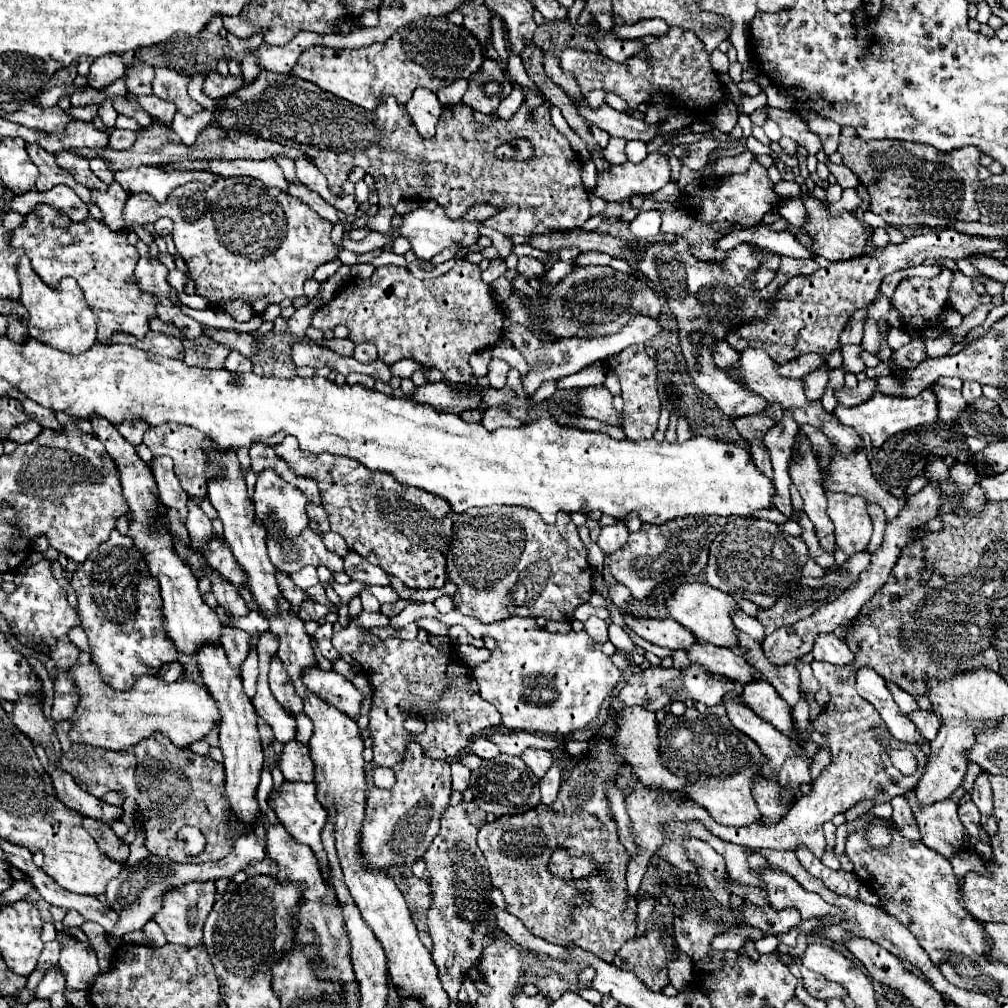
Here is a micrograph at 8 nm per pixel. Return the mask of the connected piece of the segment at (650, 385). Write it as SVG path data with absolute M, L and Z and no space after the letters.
M632 345L618 355L606 359L606 365L616 371L620 385L622 385L622 399L626 403L626 425L624 433L628 439L650 439L656 431L656 423L660 417L660 401L658 401L658 371L656 361L646 353L644 345Z

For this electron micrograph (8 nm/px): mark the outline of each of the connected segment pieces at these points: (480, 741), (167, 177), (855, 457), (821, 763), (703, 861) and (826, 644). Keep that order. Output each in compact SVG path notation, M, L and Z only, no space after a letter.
M478 737L478 739L474 739L466 749L468 749L468 753L478 755L480 759L494 759L496 755L500 755L498 747L494 747L486 737Z
M140 165L138 169L124 169L114 171L116 183L124 187L126 193L138 193L146 191L156 201L164 201L168 193L182 183L188 181L202 181L202 183L214 183L218 177L208 171L162 171L160 167L152 165Z
M834 449L830 453L830 463L826 471L822 471L822 485L824 489L830 491L862 495L866 501L880 505L888 519L896 517L900 507L904 507L904 499L896 499L894 495L888 495L874 479L866 451L844 455L838 449Z
M823 735L823 738L825 746L816 753L812 761L812 765L810 765L810 777L812 777L810 785L814 785L814 783L816 783L816 779L820 777L820 773L824 771L825 767L829 765L831 761L830 749L828 747L826 735Z
M700 839L684 841L684 849L686 849L688 859L692 863L696 863L696 867L698 867L696 873L700 875L700 879L704 879L704 883L710 889L710 893L714 895L714 899L722 907L728 907L730 891L728 891L728 885L724 881L724 875L726 875L724 857L718 855L708 843L704 843Z
M834 633L818 635L812 655L816 661L826 661L832 665L852 665L852 661L854 661L854 653Z

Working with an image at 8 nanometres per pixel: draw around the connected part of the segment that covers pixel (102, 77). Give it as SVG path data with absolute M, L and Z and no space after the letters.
M102 55L94 61L90 75L88 75L88 85L94 89L104 89L112 85L116 79L120 79L126 73L124 63L118 55Z

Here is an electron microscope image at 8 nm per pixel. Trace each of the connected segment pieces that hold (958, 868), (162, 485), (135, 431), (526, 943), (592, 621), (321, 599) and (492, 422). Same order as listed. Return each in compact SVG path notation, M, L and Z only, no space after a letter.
M969 851L957 853L950 863L952 863L952 867L954 867L954 873L956 873L960 879L963 879L965 875L971 871L980 873L980 875L989 876L979 856L976 853L972 853L972 851L970 851L970 853Z
M160 457L154 459L154 467L152 473L156 477L158 483L158 495L160 495L160 503L164 503L166 507L174 507L180 513L182 523L186 523L186 503L188 503L188 495L186 491L180 487L178 477L172 471L172 459L170 457Z
M124 421L124 423L116 425L116 429L120 431L120 435L122 435L128 443L132 443L132 445L136 447L136 445L140 445L142 435L144 435L144 431L148 429L148 425L146 425L144 421Z
M494 909L494 921L496 925L512 939L516 941L518 945L522 945L524 949L532 949L532 951L540 951L540 953L546 953L550 957L558 957L558 959L566 959L568 957L568 951L560 945L550 945L548 941L540 939L540 937L534 937L516 917L512 917L508 911L500 911L500 909Z
M590 617L586 623L584 623L584 629L586 633L598 641L598 643L606 643L608 641L608 623L598 619L598 617Z
M318 583L318 585L310 587L310 589L306 589L306 597L308 597L310 601L316 601L316 603L320 603L320 605L326 605L328 609L334 607L334 605L330 603L330 599L326 597L326 591L324 591L324 585L322 585L322 583Z
M496 405L496 407L490 407L490 409L484 411L482 425L492 431L492 429L498 429L498 427L520 427L522 421L518 417L512 417L502 405Z

